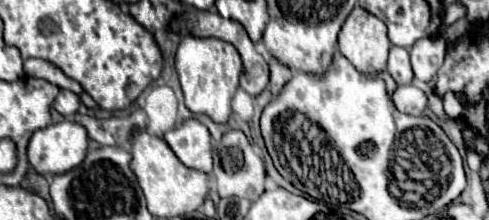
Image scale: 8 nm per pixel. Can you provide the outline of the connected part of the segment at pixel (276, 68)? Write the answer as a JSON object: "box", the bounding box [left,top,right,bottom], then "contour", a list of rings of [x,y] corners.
{"box":[269,58,291,96],"contour":[[[269,58],[269,70],[271,70],[269,90],[273,92],[273,96],[277,96],[281,92],[281,88],[291,80],[291,70],[275,58]]]}

